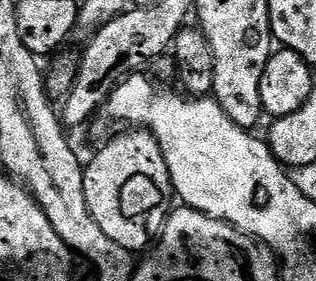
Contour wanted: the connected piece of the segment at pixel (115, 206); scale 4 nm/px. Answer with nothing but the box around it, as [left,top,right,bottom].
[83,131,173,253]

